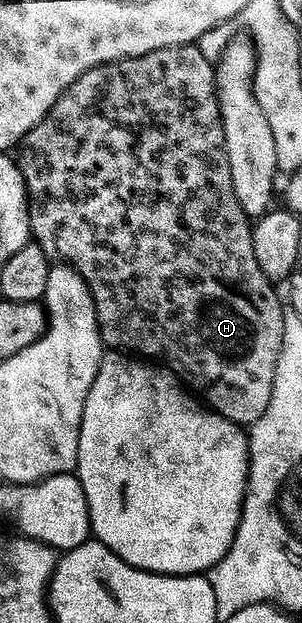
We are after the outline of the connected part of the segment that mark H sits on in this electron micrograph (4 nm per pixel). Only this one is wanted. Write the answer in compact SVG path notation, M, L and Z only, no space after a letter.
M198 43L162 48L149 54L90 68L59 95L45 118L41 118L41 122L37 122L37 126L27 132L21 141L22 148L23 153L17 156L17 163L23 170L23 180L27 184L27 206L31 213L34 243L41 246L48 258L74 266L86 280L95 303L99 337L103 339L104 345L111 350L122 350L162 362L196 397L201 398L206 407L220 412L237 425L256 424L265 414L273 394L275 371L283 345L285 304L280 293L279 296L275 293L276 285L257 266L251 237L253 224L241 210L237 194L233 194L219 93L215 90L215 64L205 58L205 54L201 54Z

